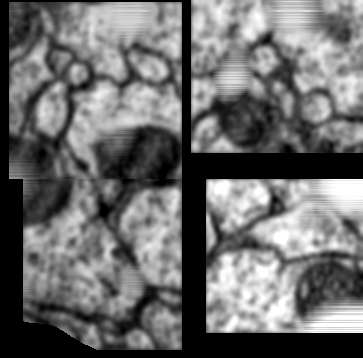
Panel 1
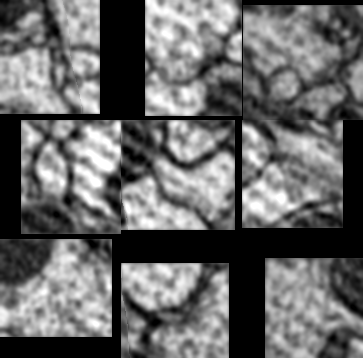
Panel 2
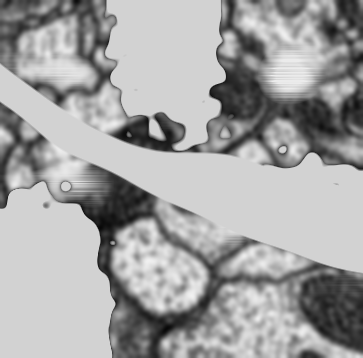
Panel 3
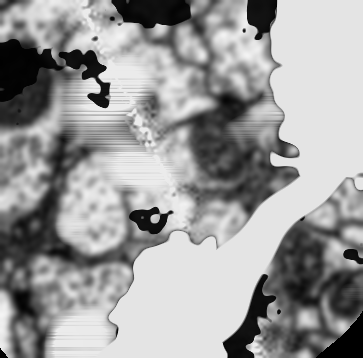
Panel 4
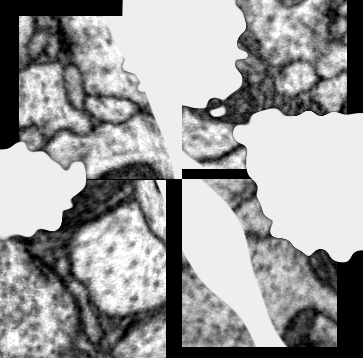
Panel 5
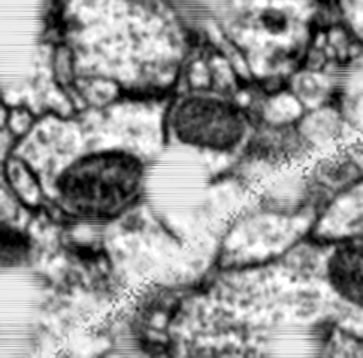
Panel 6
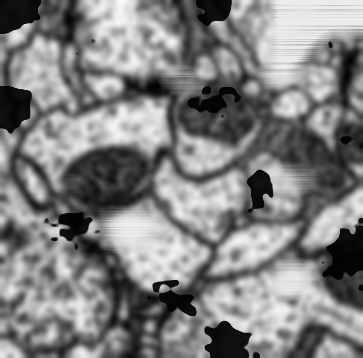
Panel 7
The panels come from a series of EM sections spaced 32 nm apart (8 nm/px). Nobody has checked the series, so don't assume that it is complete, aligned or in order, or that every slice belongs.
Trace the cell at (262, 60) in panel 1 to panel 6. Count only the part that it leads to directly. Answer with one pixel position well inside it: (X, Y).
(200, 74)

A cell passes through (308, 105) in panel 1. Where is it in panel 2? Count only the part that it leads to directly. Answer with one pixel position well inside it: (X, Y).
(285, 86)

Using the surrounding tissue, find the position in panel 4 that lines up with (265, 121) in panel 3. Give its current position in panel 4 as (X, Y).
(221, 195)

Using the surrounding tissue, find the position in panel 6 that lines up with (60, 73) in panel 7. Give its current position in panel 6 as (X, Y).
(52, 78)

